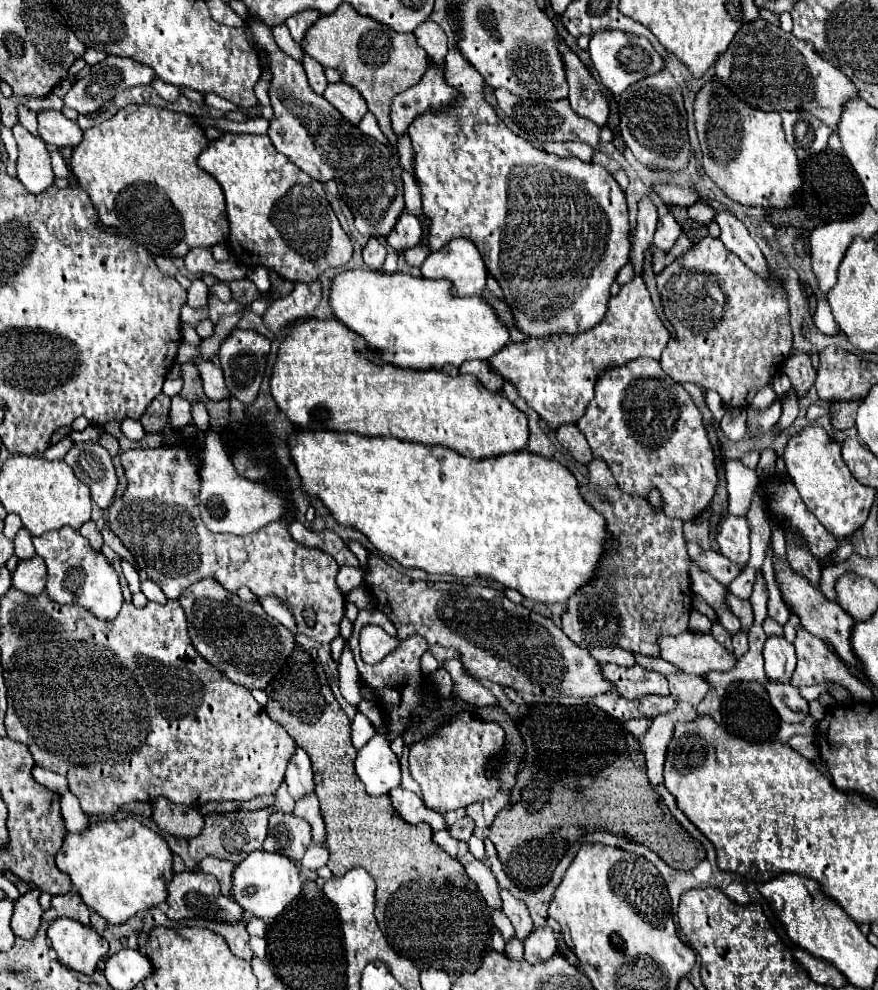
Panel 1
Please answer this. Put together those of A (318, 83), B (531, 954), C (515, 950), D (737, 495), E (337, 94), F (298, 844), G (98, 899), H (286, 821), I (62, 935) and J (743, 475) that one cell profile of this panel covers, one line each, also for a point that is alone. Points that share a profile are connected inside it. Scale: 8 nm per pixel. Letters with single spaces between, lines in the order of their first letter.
A
B
C
D J
E
F H
G
I

